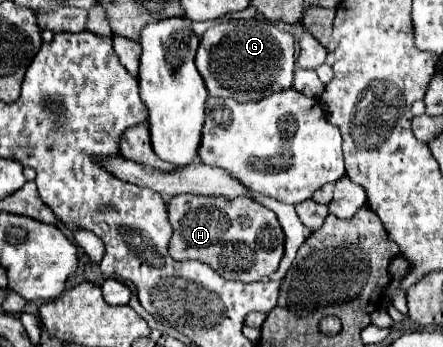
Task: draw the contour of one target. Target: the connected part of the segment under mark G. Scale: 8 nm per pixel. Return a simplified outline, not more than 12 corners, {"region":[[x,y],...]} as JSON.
{"region":[[270,20],[208,28],[196,68],[210,96],[292,88],[294,38]]}

